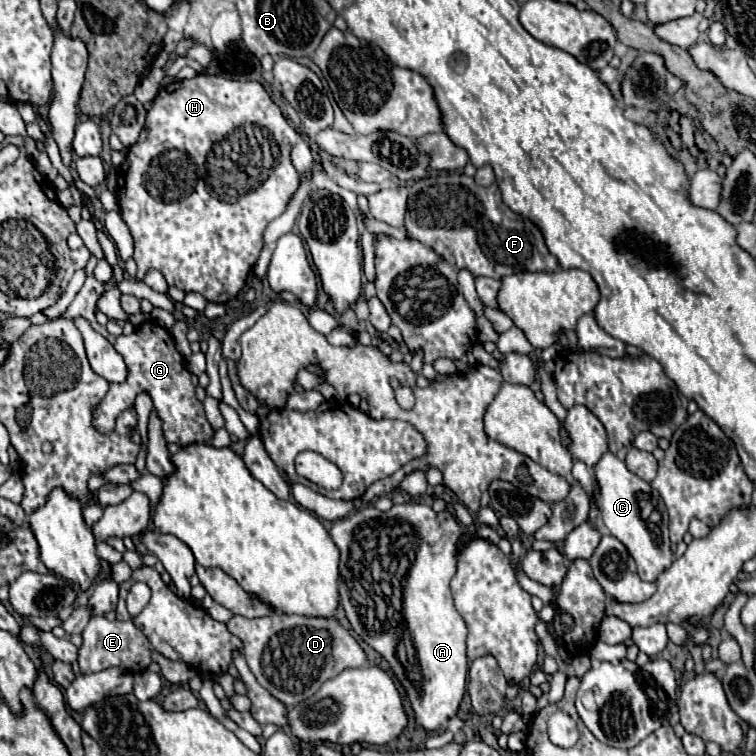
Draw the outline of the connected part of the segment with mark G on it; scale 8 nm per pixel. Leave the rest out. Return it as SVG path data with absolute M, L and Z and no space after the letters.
M149 320L149 322L143 322L141 326L137 326L133 334L129 334L129 336L121 334L119 338L115 338L113 346L123 356L129 374L123 384L111 384L107 396L97 406L93 424L99 432L105 432L103 426L113 424L117 414L133 408L135 396L145 392L151 396L155 412L163 422L163 436L165 436L167 444L175 442L181 446L187 446L191 442L207 442L213 436L213 428L209 426L209 422L205 418L203 404L195 398L195 386L191 382L191 372L187 370L183 356L177 352L175 340L169 334L169 330L165 330L157 322Z

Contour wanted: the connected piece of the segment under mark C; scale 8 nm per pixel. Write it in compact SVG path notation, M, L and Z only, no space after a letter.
M611 452L603 454L599 464L593 468L593 474L601 486L599 508L607 530L619 542L625 544L625 548L629 550L629 554L637 564L639 578L645 582L655 582L657 576L673 564L673 552L671 552L671 540L669 540L669 518L661 496L657 494L657 490L651 488L649 482L629 472L625 462L617 460L617 456Z

